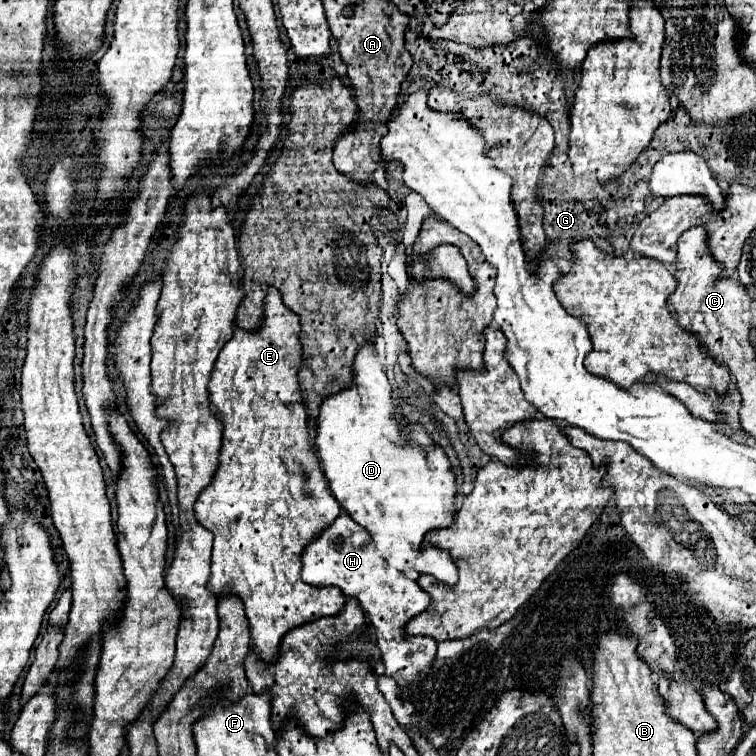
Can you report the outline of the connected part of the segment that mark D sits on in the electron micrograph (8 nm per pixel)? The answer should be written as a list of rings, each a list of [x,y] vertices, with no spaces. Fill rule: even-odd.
[[[365,342],[355,354],[351,386],[347,390],[341,390],[339,394],[327,396],[321,402],[319,416],[315,418],[313,436],[315,436],[313,438],[315,450],[323,464],[323,472],[329,482],[331,494],[337,498],[341,508],[347,514],[351,514],[351,518],[357,524],[369,530],[383,558],[401,572],[415,570],[419,574],[431,574],[449,586],[457,584],[457,568],[449,552],[439,548],[421,550],[423,536],[429,530],[453,524],[453,516],[455,516],[453,496],[457,488],[455,488],[455,476],[451,472],[451,464],[445,452],[427,436],[427,432],[421,426],[409,425],[402,415],[393,413],[391,384],[383,372],[375,342]]]

